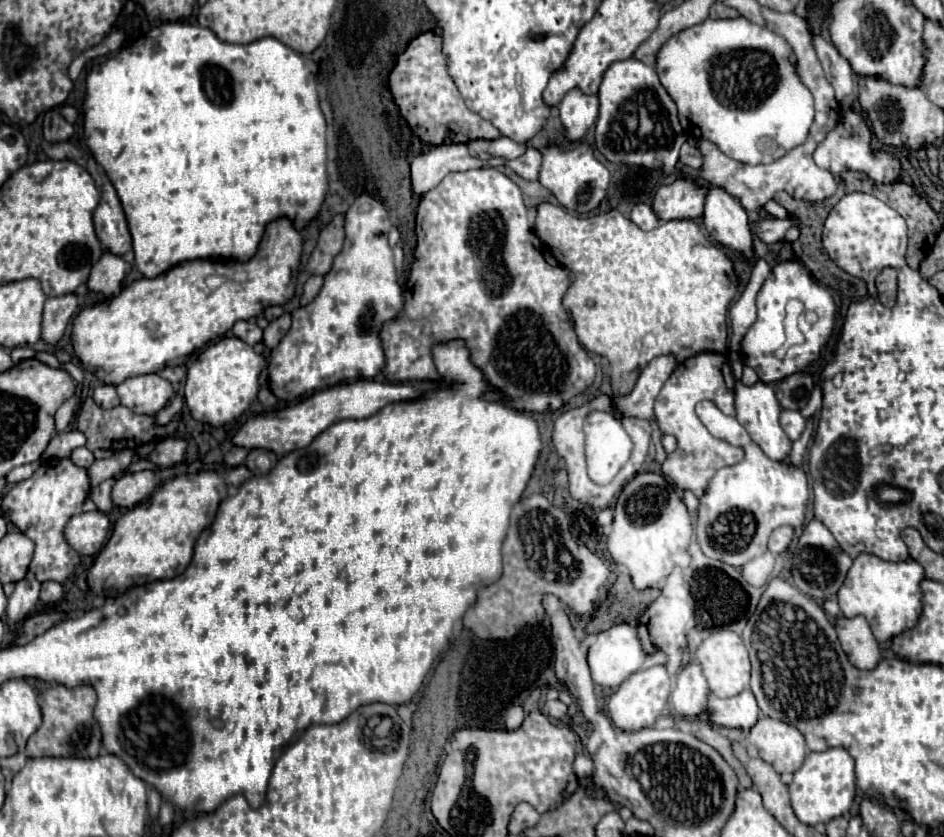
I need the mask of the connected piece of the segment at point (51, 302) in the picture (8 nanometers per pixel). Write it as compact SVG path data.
M67 294L61 298L47 298L45 310L43 310L43 324L41 324L41 340L49 346L55 346L73 318L77 310L77 296Z

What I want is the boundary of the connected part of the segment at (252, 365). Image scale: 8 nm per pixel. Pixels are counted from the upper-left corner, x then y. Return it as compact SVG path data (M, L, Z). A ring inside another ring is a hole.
M223 338L207 346L197 360L189 366L185 382L185 404L191 416L199 422L207 422L215 428L221 428L237 420L251 404L259 392L259 372L265 366L261 354L257 354L249 344L239 338Z

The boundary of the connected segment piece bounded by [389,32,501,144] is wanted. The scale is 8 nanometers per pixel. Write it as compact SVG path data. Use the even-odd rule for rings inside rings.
M425 32L409 42L407 50L399 56L393 72L389 74L389 88L393 98L399 106L401 116L413 128L413 132L431 144L445 144L445 142L471 142L471 140L497 140L501 134L489 122L483 120L479 114L471 112L453 78L447 72L447 58L441 50L441 36L433 32Z

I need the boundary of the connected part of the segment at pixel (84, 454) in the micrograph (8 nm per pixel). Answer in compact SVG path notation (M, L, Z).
M75 448L73 454L71 454L71 460L73 460L77 466L81 466L81 468L89 468L95 458L93 458L91 450L87 450L87 448Z

